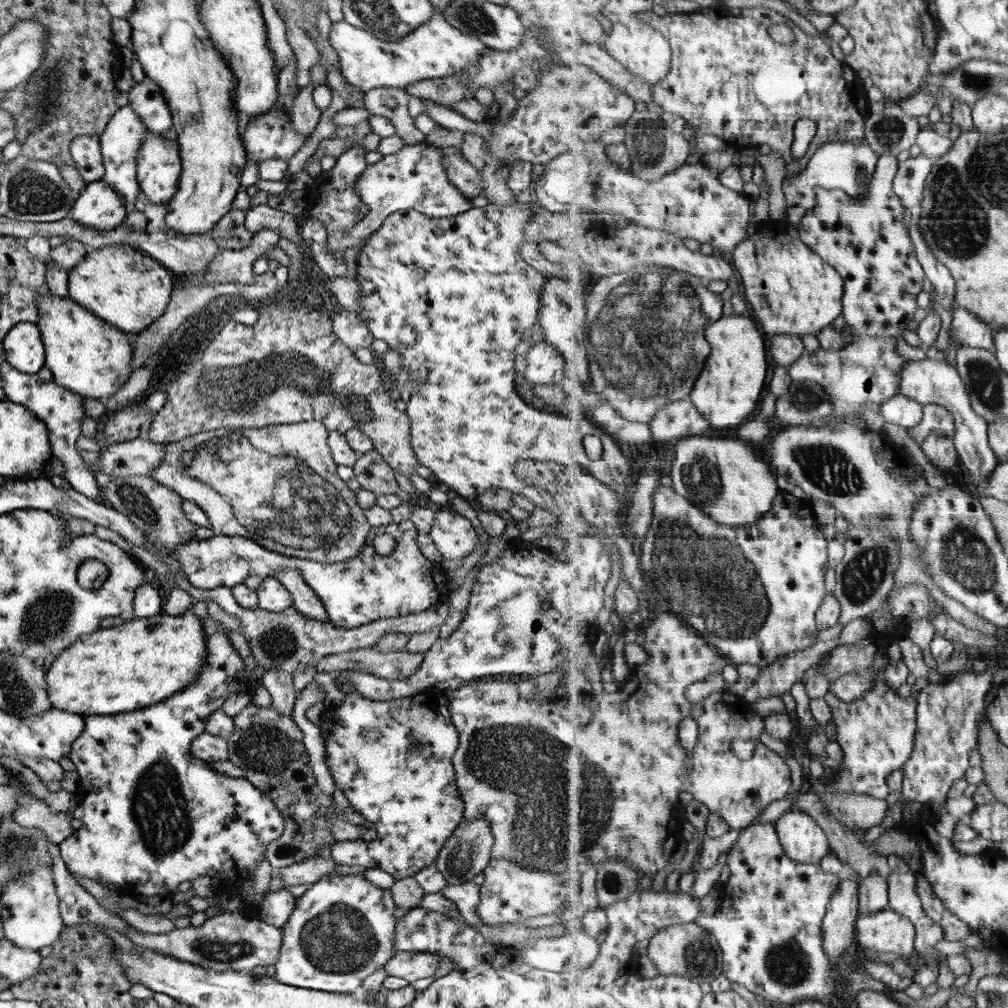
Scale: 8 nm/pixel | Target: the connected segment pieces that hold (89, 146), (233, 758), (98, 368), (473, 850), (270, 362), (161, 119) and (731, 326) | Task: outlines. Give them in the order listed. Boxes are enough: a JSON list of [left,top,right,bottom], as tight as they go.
[[68,134,104,182],[225,702,339,869],[34,293,133,401],[435,818,493,885],[147,294,418,477],[128,78,172,134],[689,314,769,428]]

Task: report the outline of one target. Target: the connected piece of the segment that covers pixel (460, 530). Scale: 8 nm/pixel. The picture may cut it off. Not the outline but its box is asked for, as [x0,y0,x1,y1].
[427,509,478,573]

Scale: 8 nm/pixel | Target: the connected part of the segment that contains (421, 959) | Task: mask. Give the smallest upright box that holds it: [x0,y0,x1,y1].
[384,952,441,983]

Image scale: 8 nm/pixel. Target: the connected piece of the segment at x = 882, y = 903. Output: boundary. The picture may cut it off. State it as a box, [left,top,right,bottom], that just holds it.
[858,874,889,915]

